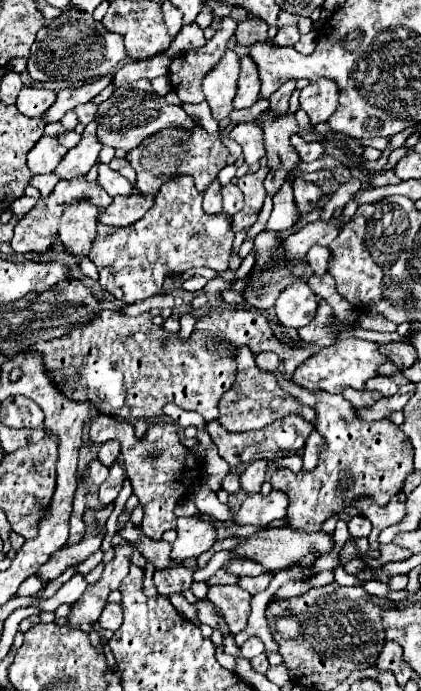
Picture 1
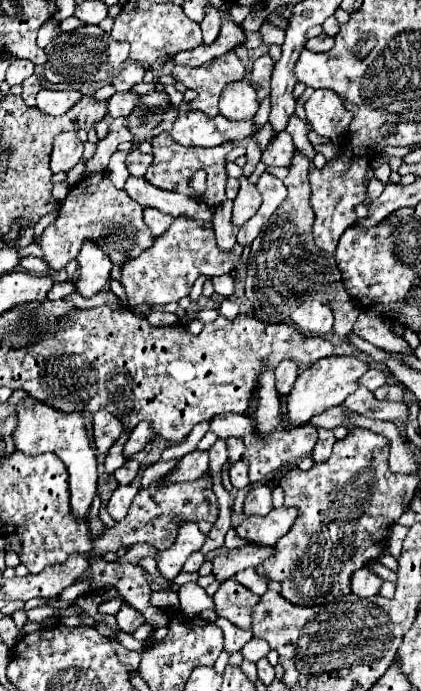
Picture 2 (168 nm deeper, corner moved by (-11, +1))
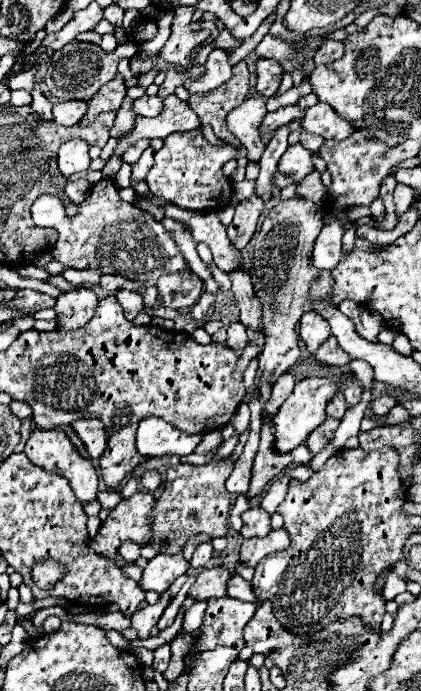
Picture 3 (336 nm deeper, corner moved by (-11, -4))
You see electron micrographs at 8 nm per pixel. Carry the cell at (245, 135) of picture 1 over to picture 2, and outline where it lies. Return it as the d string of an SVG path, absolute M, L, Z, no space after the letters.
M281 132L269 142L269 146L265 148L261 160L267 166L285 166L285 168L289 168L291 166L291 156L295 156L295 152L297 152L297 148L295 148L291 136L287 132Z

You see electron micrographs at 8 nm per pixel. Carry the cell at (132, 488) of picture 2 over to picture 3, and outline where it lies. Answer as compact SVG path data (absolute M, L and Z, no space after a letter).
M137 491L129 499L121 499L121 503L101 523L97 539L91 541L91 549L99 555L113 557L119 543L125 539L143 545L151 533L147 525L147 513L151 513L153 503L155 497L149 491Z

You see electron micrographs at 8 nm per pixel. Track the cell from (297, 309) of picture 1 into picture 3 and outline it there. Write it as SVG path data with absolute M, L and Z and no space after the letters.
M309 311L299 321L299 335L307 343L307 349L311 351L311 349L317 349L331 335L331 329L319 313Z

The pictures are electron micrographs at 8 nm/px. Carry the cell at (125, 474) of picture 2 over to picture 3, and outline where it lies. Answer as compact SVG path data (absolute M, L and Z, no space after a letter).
M145 471L143 477L139 479L141 487L145 487L147 491L155 491L155 489L159 489L159 481L163 481L159 471Z

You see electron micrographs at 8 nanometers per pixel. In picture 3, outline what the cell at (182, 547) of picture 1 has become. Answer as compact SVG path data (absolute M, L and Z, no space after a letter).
M181 551L175 555L159 553L147 563L139 585L143 585L145 591L155 591L161 595L179 575L187 573L187 569L189 569L189 561L183 557Z

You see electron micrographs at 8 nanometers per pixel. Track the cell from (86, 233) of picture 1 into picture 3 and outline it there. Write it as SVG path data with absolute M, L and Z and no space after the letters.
M77 287L73 291L63 292L57 297L55 311L59 319L59 329L79 329L95 313L97 295L91 287Z

